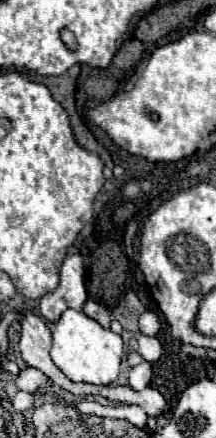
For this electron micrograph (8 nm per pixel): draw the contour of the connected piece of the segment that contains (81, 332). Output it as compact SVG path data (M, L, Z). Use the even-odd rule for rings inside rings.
M68 308L54 330L54 344L50 356L54 364L72 380L72 382L88 382L88 384L112 384L120 374L120 362L124 354L124 340L120 334L102 328L96 320L88 318L84 312Z

